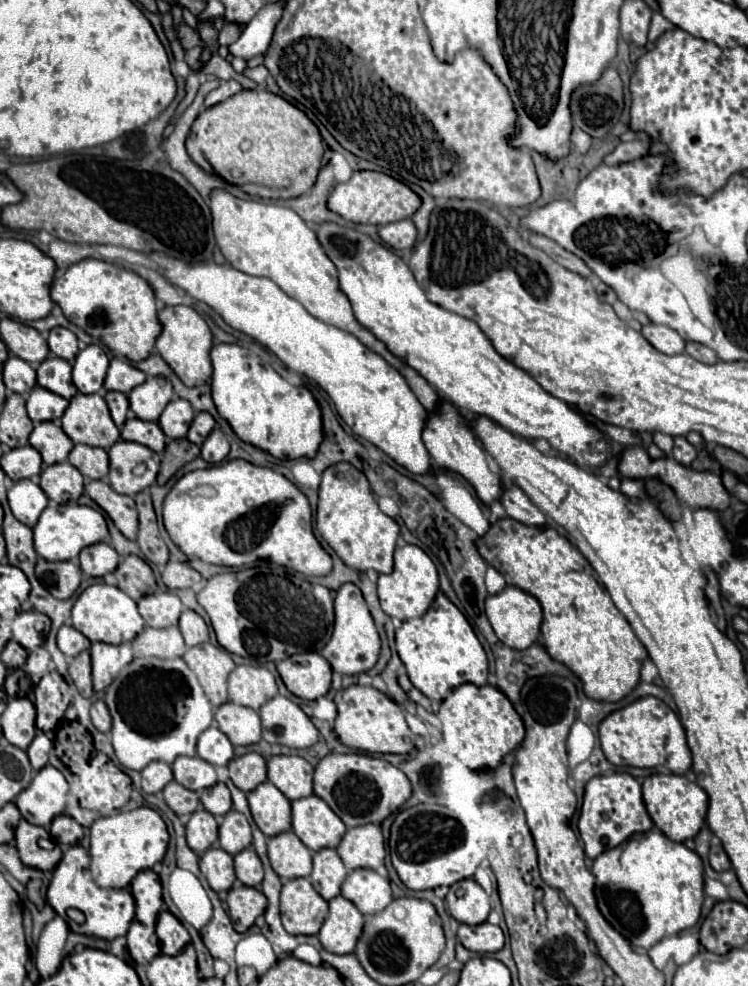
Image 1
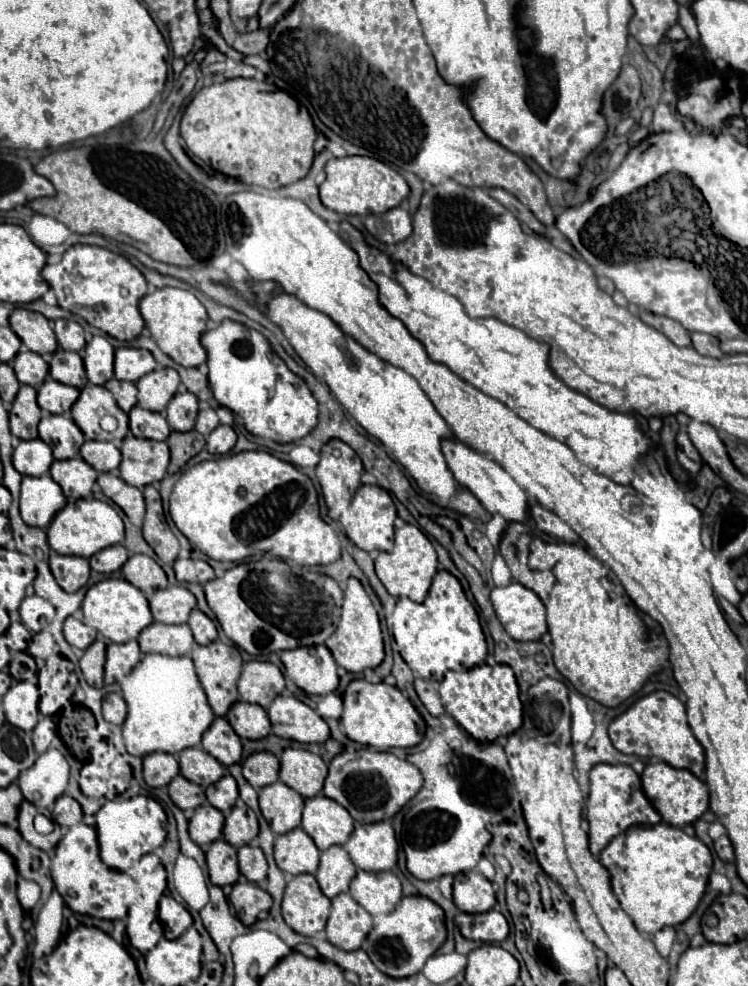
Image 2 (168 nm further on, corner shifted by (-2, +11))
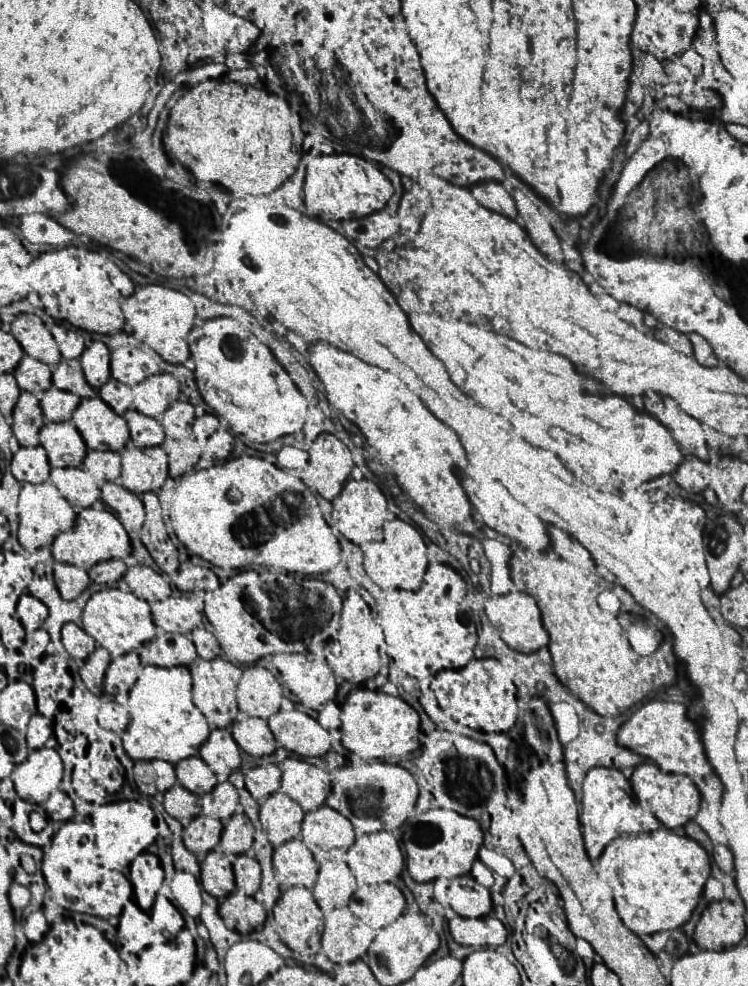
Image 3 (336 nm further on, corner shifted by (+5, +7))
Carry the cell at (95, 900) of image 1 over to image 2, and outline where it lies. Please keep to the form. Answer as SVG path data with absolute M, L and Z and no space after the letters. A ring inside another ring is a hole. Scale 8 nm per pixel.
M73 826L59 842L51 864L51 878L65 904L77 912L103 920L125 920L129 904L135 900L135 882L121 872L107 870L99 860L97 834L91 826Z

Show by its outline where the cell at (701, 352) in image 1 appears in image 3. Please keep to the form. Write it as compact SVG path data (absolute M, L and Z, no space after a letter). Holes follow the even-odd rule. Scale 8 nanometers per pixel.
M690 334L690 342L694 346L694 358L702 366L718 366L718 358L714 356L710 344L700 334Z

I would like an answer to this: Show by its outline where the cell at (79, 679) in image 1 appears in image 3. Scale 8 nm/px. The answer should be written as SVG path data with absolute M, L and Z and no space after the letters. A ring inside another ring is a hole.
M98 646L92 652L92 656L88 656L88 660L84 660L84 666L80 668L80 677L90 692L94 692L94 694L102 692L102 680L104 680L110 660L112 660L110 652L102 646Z

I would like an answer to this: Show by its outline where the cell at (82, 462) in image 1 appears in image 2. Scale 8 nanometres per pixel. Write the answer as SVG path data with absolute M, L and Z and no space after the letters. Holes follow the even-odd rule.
M85 440L81 450L81 458L93 466L99 474L101 472L111 472L119 466L121 462L121 452L113 442L97 442L97 440Z

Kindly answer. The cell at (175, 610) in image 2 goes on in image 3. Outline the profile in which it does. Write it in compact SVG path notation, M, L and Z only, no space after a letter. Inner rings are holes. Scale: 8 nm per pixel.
M172 594L152 602L152 620L166 632L190 632L202 624L202 604L198 596Z

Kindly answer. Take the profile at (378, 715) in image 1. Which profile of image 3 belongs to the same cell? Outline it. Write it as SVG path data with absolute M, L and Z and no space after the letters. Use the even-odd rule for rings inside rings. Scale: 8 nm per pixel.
M356 688L342 704L342 732L344 748L362 758L400 758L418 748L420 714L400 700L382 690Z

